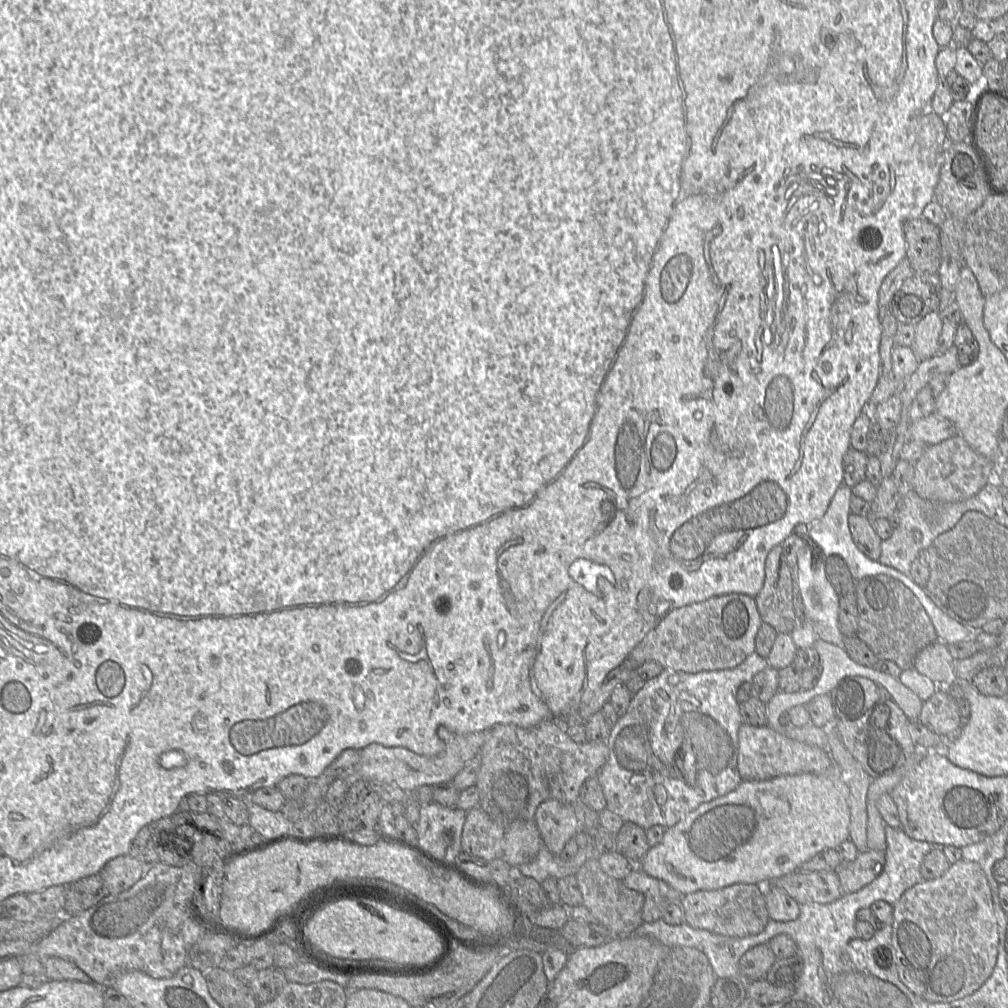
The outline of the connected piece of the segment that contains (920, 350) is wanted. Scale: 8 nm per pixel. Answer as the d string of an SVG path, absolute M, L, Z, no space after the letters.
M936 311L927 314L915 326L915 339L911 348L919 362L938 353L938 342L942 327L943 320Z

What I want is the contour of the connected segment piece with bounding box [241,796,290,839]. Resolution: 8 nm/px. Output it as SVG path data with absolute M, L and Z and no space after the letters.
M244 796L249 812L248 824L265 839L290 832L290 822L281 811L270 811L255 804L250 796Z

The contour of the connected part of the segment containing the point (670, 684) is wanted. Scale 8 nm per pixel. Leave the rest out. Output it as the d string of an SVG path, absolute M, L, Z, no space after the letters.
M753 652L740 665L732 669L698 673L664 670L660 675L648 681L632 696L626 713L619 717L617 722L611 727L610 736L607 739L609 756L606 763L598 772L599 782L606 799L606 808L618 814L624 822L633 822L645 830L652 826L663 826L668 829L684 819L687 814L696 810L701 804L710 802L734 791L742 782L738 771L738 731L743 724L743 720L740 713L740 704L737 701L737 691L741 684L752 681L757 673L768 667L768 659L760 656L757 652Z

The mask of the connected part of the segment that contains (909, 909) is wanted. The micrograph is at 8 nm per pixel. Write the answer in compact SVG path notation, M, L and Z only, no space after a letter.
M960 859L938 878L906 890L893 905L893 961L900 980L929 1002L952 1002L974 993L991 976L999 949L998 922L987 877L977 862Z

